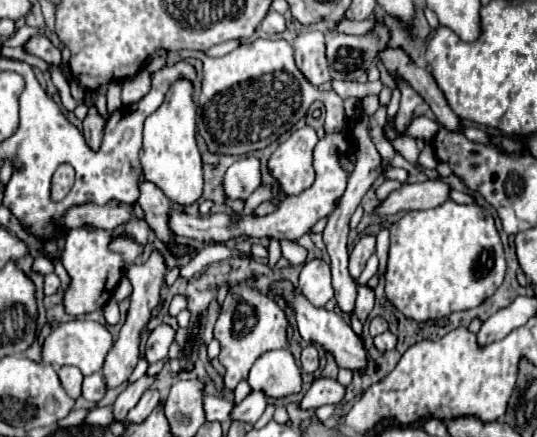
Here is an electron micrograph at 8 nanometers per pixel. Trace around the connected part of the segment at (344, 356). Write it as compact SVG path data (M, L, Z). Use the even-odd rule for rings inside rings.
M276 280L276 282L272 282L268 294L282 298L282 300L286 302L286 306L294 310L300 336L302 336L304 340L308 340L308 342L320 344L326 352L332 352L340 368L348 368L348 370L354 370L354 372L366 368L366 350L364 350L364 346L362 346L362 338L358 338L358 336L352 332L352 328L348 326L348 322L346 322L342 316L338 316L336 312L328 312L328 310L324 310L324 308L312 306L300 292L294 290L294 286L292 286L288 280Z

